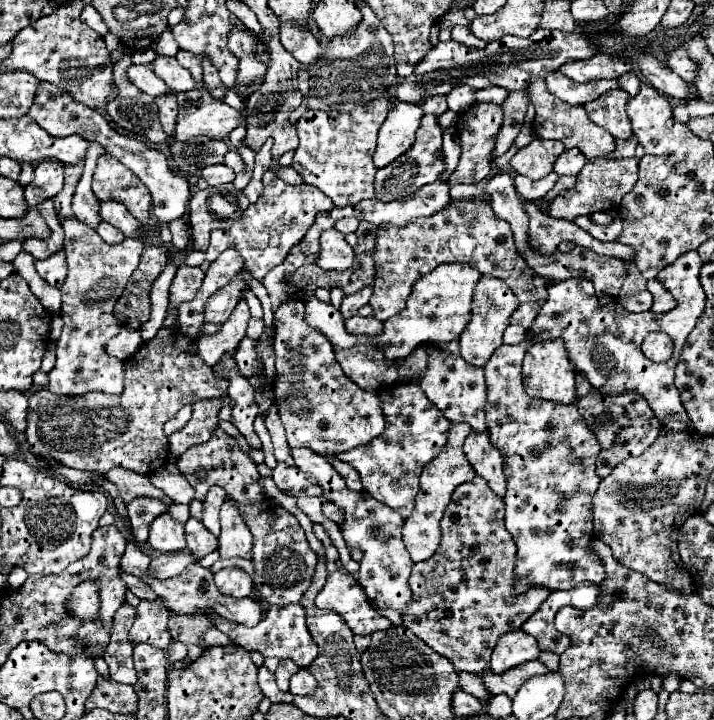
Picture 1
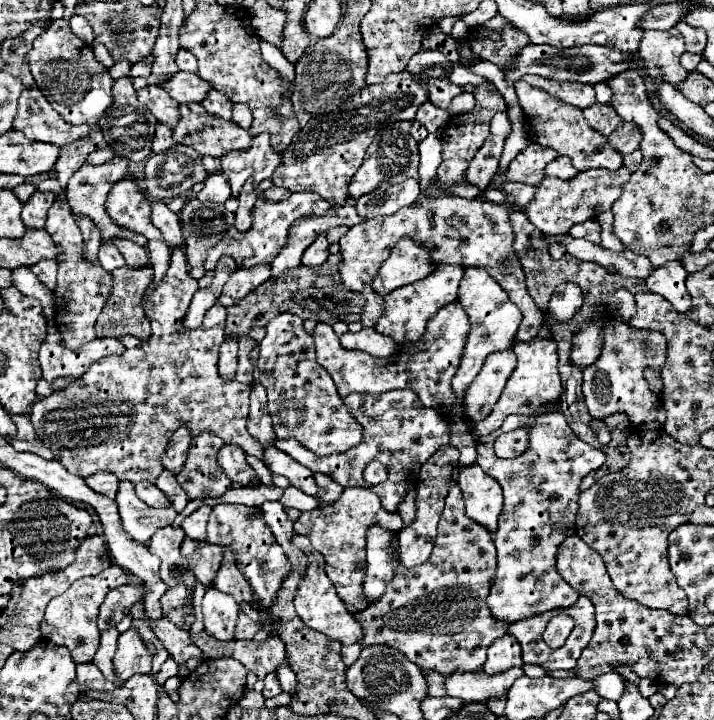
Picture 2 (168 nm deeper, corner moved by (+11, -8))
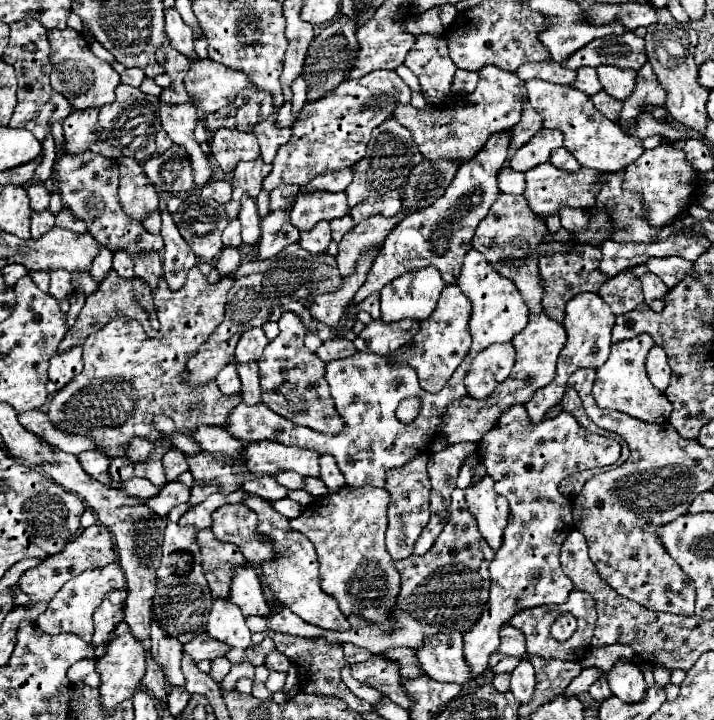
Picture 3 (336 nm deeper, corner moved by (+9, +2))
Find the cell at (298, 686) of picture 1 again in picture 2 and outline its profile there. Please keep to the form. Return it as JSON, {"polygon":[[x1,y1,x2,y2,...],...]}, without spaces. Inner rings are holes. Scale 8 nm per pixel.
{"polygon":[[280,664,280,668,276,668,276,676,278,676,284,692,288,692,288,694,296,692,296,674,290,670,288,664]]}

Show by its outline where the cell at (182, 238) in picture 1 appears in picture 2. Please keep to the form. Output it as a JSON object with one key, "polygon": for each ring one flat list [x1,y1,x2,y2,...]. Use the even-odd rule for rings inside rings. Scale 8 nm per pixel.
{"polygon":[[178,248,172,252,172,264,168,272,160,280,160,284,156,284,154,292,148,294,142,302,146,314,152,314,152,338,148,342,136,340,134,336,120,338,126,348,122,354,104,356,104,360,92,364,88,372,84,372,84,376,72,382,64,392,56,392,32,404,30,420,36,426,36,432,40,434,40,438,44,438,44,444,48,444,48,448,70,474,86,478,98,470,108,470,120,480,130,480,132,484,138,484,142,480,156,484,158,476,162,474,160,456,170,442,170,434,180,426,186,426,192,436,198,436,200,432,214,432,224,440,224,444,238,444,246,454,262,458,262,444,254,440,246,430,250,386,240,382,226,382,218,376,216,370,218,348,224,342,226,308,216,302,206,312,202,326,196,330,188,330,182,324,196,290,198,282,188,276,184,250]]}

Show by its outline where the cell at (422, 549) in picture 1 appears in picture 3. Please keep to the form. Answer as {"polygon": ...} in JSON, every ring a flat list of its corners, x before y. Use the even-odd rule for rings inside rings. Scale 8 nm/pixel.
{"polygon":[[460,442,450,444,444,450,430,454,428,462,428,476,432,482,430,490,430,522,422,530,420,538,414,544,414,554,426,554,438,534,442,532,444,524,448,522,448,506,450,506,450,494,456,488,458,470,462,466,462,460,468,452,476,452,476,444,472,442]]}

